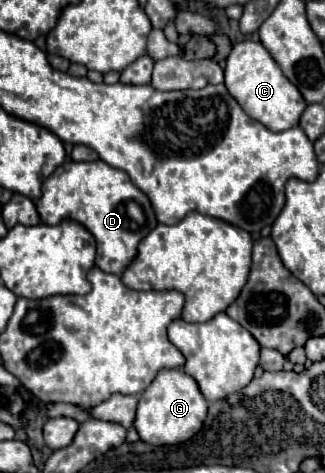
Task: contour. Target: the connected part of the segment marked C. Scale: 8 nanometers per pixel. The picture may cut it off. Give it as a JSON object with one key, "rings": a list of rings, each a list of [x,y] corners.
{"rings":[[[260,41],[236,43],[226,59],[224,77],[230,95],[238,101],[248,117],[260,121],[270,131],[286,131],[298,127],[302,109],[306,109],[308,103],[304,101],[298,87],[284,77],[282,69]]]}

